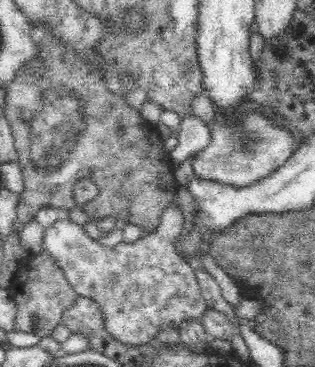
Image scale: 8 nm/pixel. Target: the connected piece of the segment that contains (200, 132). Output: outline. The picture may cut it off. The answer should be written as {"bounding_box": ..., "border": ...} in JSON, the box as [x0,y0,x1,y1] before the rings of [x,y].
{"bounding_box":[170,112,210,168],"border":[[[193,112],[181,117],[178,138],[178,147],[170,153],[170,162],[177,168],[187,157],[195,156],[202,148],[210,144],[210,132],[206,129],[206,124]]]}

